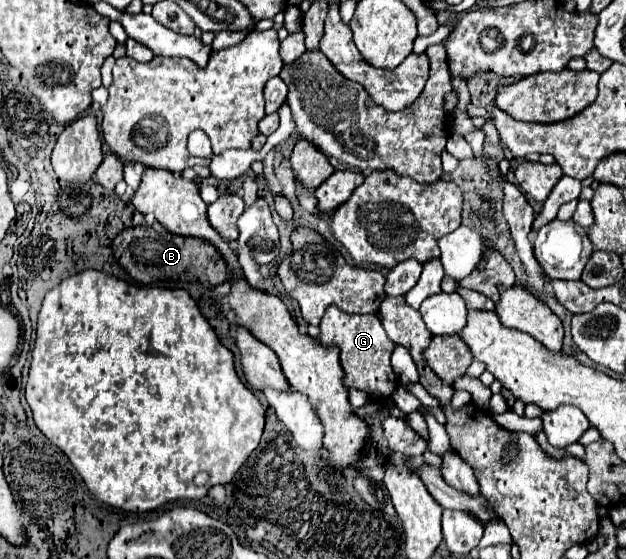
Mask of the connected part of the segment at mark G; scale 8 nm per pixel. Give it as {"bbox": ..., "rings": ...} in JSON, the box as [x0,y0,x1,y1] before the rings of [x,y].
{"bbox":[320,306,398,400],"rings":[[[328,306],[320,322],[320,342],[336,344],[340,348],[340,364],[346,372],[346,388],[356,388],[366,392],[374,400],[386,400],[398,384],[398,378],[390,366],[390,356],[394,350],[392,340],[388,340],[380,320],[374,314],[344,314],[336,306]]]}

